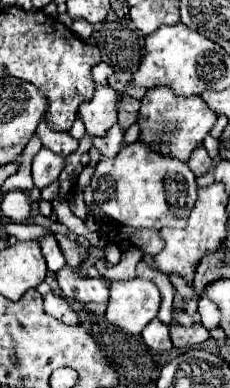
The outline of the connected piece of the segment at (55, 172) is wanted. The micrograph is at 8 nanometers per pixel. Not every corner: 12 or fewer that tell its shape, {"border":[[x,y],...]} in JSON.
{"border":[[42,148],[32,162],[36,188],[58,180],[64,158]]}

